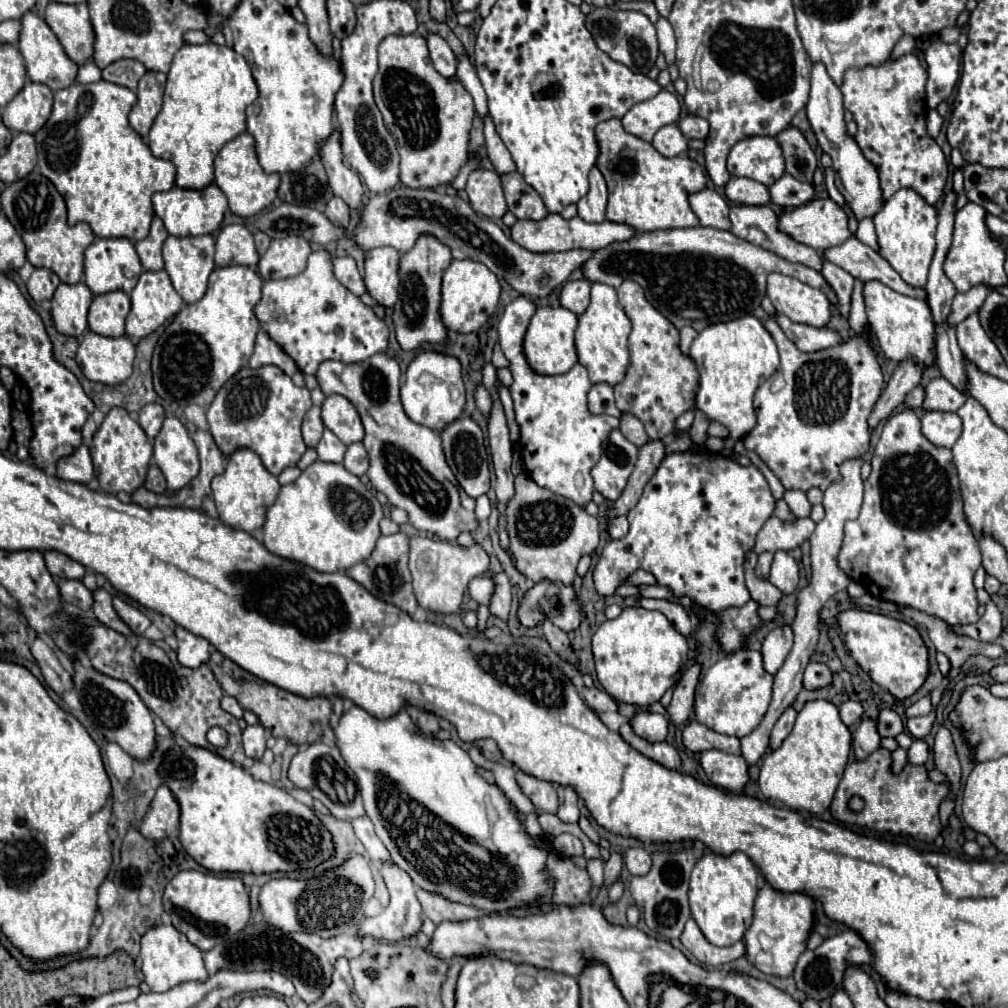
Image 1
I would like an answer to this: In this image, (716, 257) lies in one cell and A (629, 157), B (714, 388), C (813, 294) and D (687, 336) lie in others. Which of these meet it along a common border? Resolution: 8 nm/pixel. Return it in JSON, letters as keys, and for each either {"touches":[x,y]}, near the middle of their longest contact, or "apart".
{"A":{"touches":[668,228]},"B":{"touches":[725,321]},"C":{"touches":[800,281]},"D":{"touches":[690,327]}}

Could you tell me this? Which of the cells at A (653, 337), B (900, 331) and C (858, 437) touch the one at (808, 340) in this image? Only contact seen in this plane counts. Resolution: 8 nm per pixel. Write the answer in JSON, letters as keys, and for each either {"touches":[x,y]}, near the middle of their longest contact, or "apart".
{"A":"apart","B":"apart","C":{"touches":[796,345]}}

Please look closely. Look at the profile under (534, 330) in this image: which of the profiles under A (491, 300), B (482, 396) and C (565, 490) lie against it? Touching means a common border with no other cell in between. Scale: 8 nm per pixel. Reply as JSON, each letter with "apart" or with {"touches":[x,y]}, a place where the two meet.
{"A":"apart","B":"apart","C":{"touches":[526,358]}}

